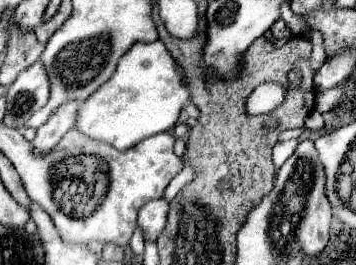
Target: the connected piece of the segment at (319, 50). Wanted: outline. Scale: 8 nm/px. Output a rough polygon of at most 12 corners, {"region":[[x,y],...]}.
{"region":[[317,31],[307,35],[313,43],[311,69],[317,71],[325,63],[323,37]]}

